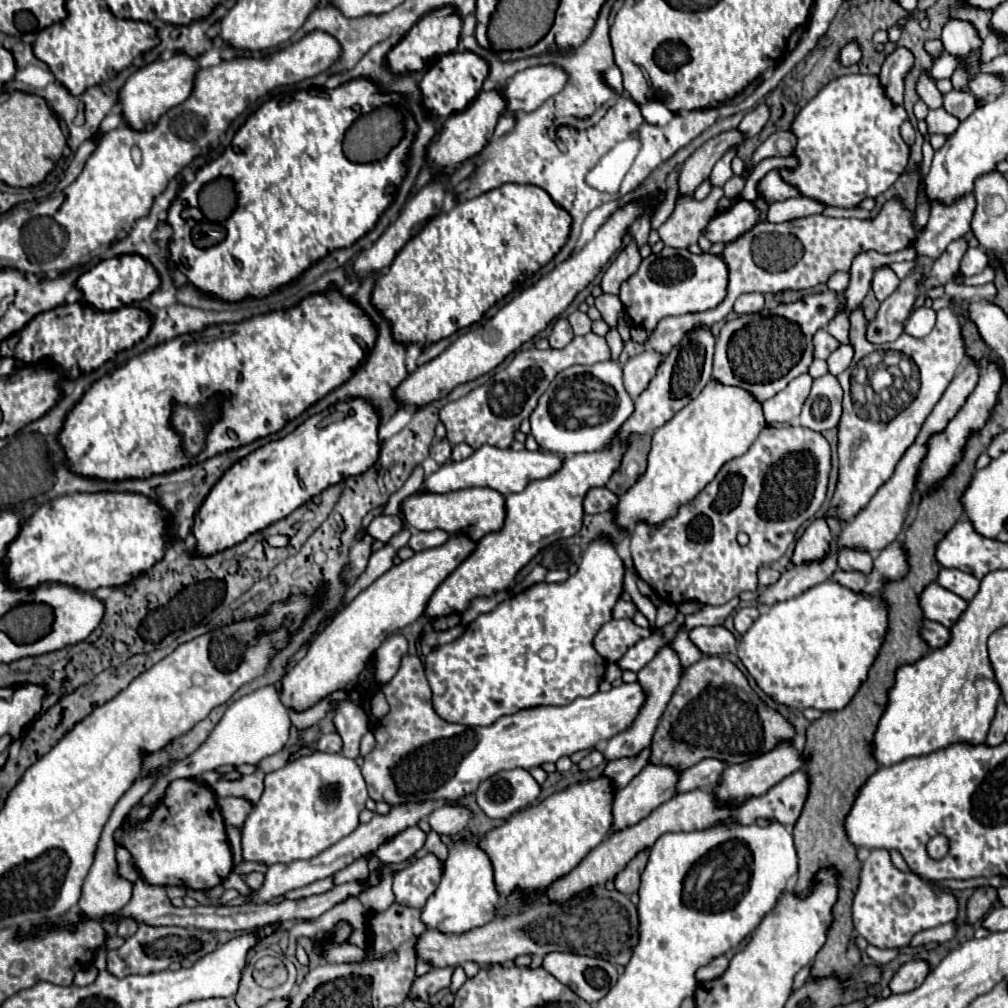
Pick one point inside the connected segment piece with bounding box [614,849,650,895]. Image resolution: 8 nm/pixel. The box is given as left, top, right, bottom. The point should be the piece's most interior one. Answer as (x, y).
(627, 881)

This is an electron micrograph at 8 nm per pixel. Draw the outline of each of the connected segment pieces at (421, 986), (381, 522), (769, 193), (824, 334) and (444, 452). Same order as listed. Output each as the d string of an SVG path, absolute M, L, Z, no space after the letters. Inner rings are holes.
M442 967L442 969L430 969L426 975L418 977L412 985L412 999L414 997L420 997L422 1001L426 1001L430 995L438 993L440 989L448 987L450 985L450 979L452 979L452 973L454 973L456 967Z
M378 515L368 525L368 535L382 543L388 543L390 537L396 535L398 531L402 531L402 521L398 515Z
M770 171L758 185L758 193L764 191L764 201L774 203L774 201L784 201L790 197L800 197L796 195L796 191L792 191L792 187L788 187L788 183L780 183L780 179L776 179L776 171Z
M820 329L816 333L816 359L828 359L832 351L836 351L840 347L840 343L826 331L826 329Z
M446 439L438 441L432 449L430 449L430 457L438 463L438 465L444 465L450 461L450 443Z

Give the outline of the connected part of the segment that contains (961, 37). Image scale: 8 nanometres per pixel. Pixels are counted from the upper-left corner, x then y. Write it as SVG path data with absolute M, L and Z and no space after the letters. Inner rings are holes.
M950 17L950 21L942 29L942 41L944 41L946 53L954 57L962 57L960 65L966 67L968 77L974 77L980 73L982 39L978 37L978 31L972 23Z

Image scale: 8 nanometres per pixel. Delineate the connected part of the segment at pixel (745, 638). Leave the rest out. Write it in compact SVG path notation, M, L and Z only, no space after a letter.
M828 579L794 599L768 607L742 635L738 643L738 657L746 671L754 677L756 685L776 703L794 709L814 707L818 711L838 711L848 705L866 679L868 669L880 651L884 635L884 603L876 603L876 595L864 599L862 595L856 595L854 591L848 591L846 587L840 587L836 581Z

